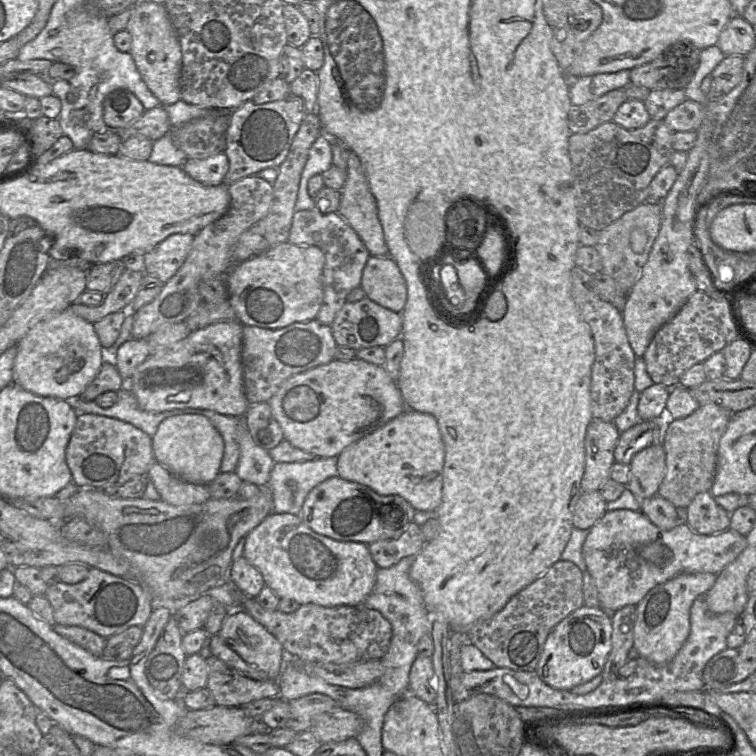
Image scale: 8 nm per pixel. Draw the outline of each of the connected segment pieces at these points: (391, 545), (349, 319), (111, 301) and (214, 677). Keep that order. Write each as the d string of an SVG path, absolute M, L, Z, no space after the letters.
M409 523L398 538L375 541L368 545L368 549L378 568L389 568L402 558L415 557L425 543L421 526Z
M365 298L357 302L345 302L331 324L332 335L338 346L359 350L368 347L386 347L402 333L402 315Z
M124 270L114 287L105 294L103 302L98 306L87 306L78 301L69 308L76 315L95 323L108 314L121 310L129 310L143 279L144 272Z
M213 655L207 659L207 664L209 675L206 687L217 705L241 707L252 701L280 695L277 680L253 680L245 677Z

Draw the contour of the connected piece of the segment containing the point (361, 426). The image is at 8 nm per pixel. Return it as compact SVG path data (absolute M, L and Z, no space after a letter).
M357 358L349 361L333 359L290 376L269 399L268 404L281 427L284 440L316 457L338 457L346 447L384 426L407 409L397 382L388 375L383 366Z

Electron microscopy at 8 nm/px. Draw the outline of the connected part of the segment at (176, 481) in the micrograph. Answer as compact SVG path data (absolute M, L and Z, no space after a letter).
M157 461L152 463L146 476L153 482L161 500L170 505L198 504L211 498L208 485L181 480Z

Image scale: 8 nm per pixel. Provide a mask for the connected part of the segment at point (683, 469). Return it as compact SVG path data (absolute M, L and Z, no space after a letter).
M705 404L686 418L667 421L662 442L665 476L658 488L658 496L668 500L675 508L687 508L696 495L710 492L716 475L719 443L731 414L733 413L715 404Z

